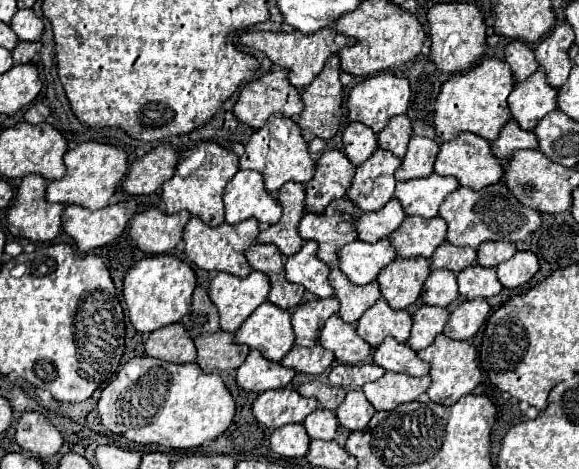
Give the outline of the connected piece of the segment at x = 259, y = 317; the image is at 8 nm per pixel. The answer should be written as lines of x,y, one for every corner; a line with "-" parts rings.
261,304
249,320
235,332
237,342
257,348
265,358
281,362
283,356
295,344
295,332
291,326
291,314
277,304

